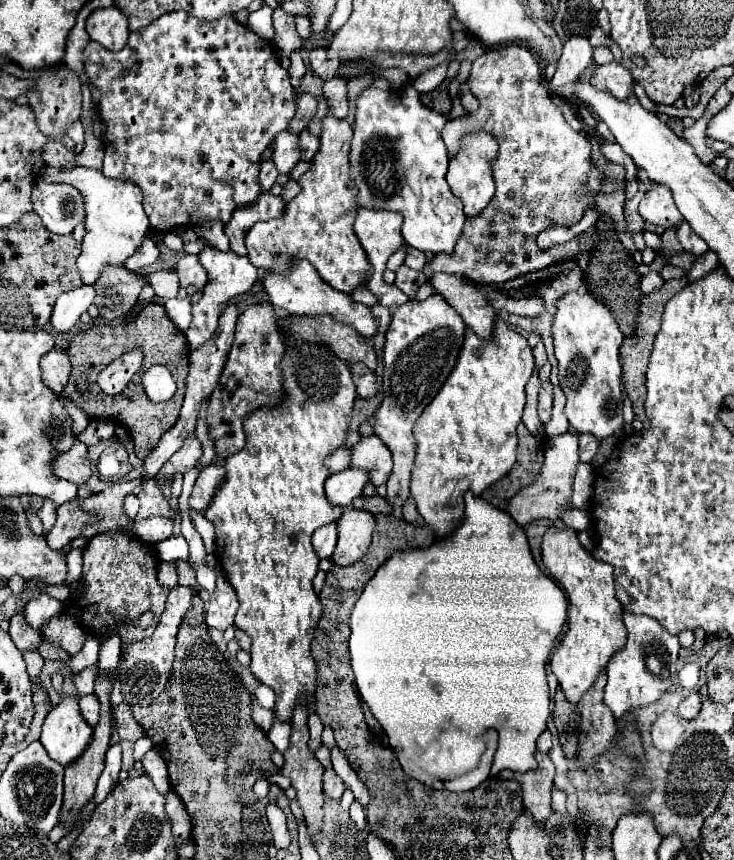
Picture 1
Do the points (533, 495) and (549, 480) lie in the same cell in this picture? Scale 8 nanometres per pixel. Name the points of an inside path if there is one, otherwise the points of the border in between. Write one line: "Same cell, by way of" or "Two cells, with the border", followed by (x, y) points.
Same cell, by way of (539, 485)

